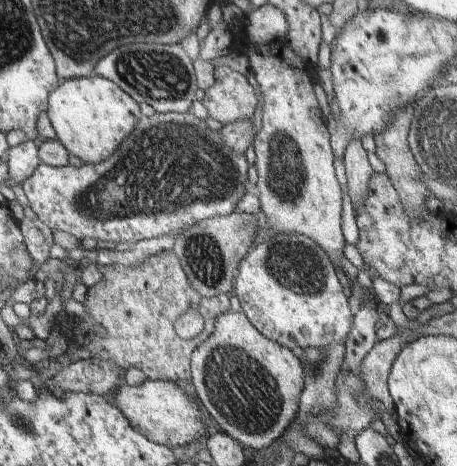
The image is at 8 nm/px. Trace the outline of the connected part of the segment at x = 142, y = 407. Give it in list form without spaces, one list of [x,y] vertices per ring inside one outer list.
[[[148,380],[140,386],[127,386],[123,384],[121,390],[116,393],[116,402],[119,410],[125,414],[125,418],[132,426],[155,443],[166,446],[185,446],[193,440],[199,440],[207,435],[207,422],[205,414],[199,406],[200,400],[195,400],[190,394],[185,394],[181,386],[174,381]]]

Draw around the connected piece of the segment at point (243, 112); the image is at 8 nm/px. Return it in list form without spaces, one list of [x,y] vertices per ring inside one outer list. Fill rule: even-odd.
[[[219,65],[215,79],[215,84],[205,92],[203,100],[211,118],[225,126],[255,116],[259,93],[251,76],[245,76],[231,66]]]

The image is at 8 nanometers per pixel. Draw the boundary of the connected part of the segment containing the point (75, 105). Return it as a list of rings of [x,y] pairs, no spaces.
[[[100,75],[73,78],[49,94],[48,118],[67,151],[86,164],[101,164],[117,152],[143,117],[141,106],[121,86]]]

